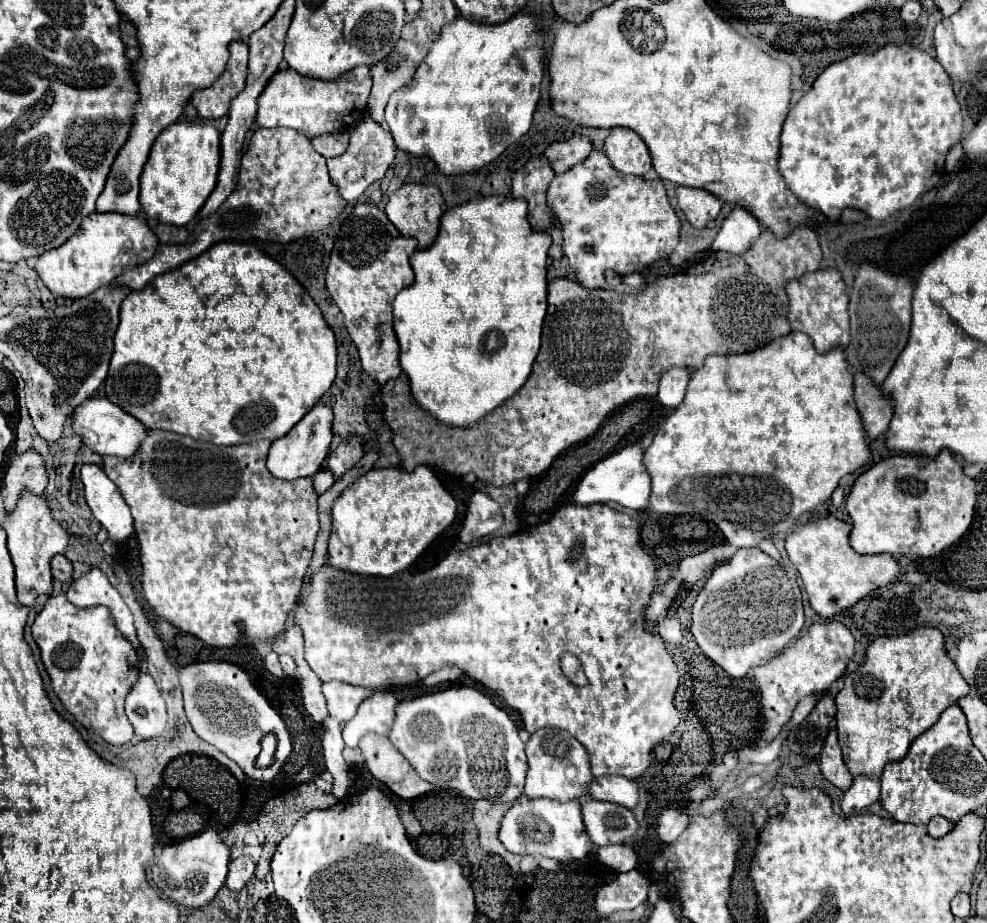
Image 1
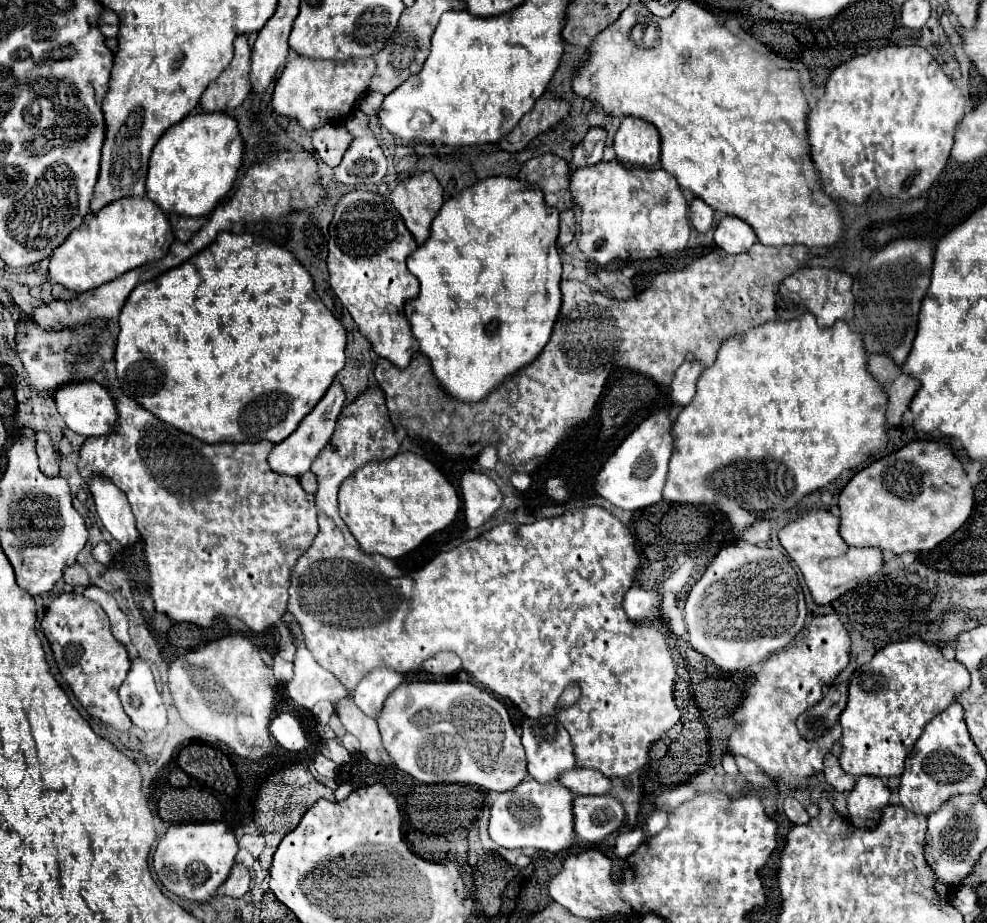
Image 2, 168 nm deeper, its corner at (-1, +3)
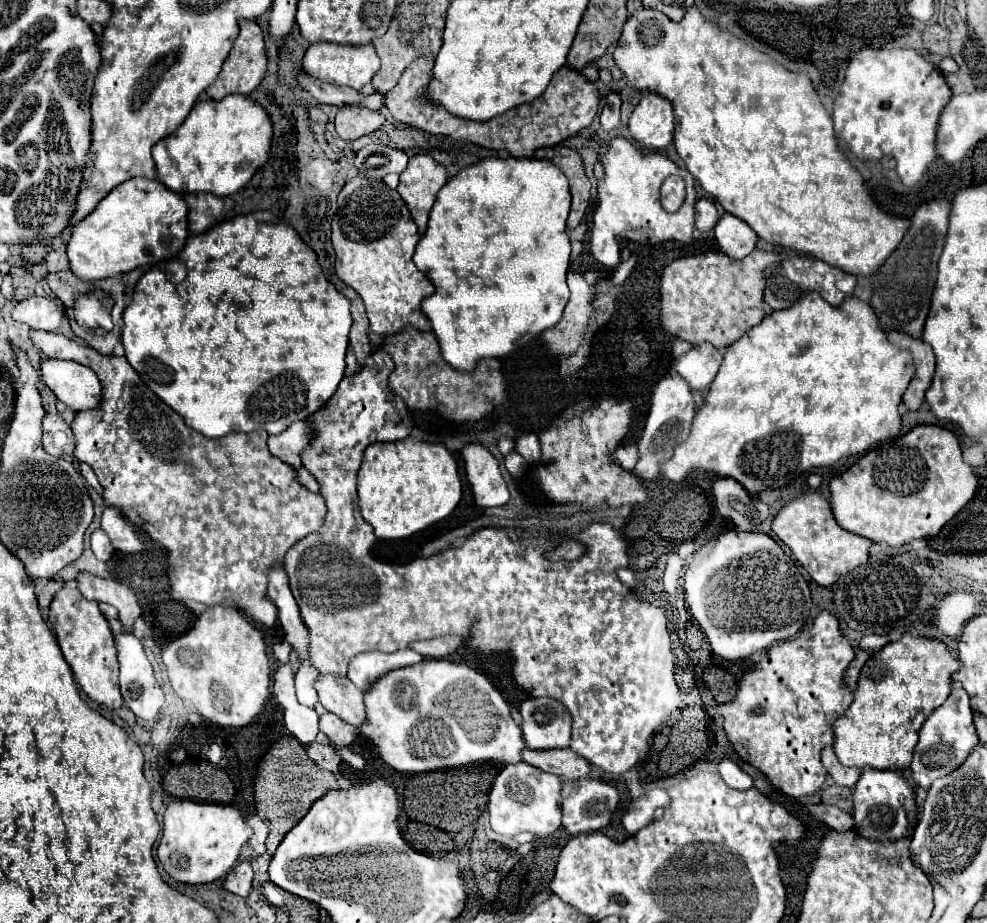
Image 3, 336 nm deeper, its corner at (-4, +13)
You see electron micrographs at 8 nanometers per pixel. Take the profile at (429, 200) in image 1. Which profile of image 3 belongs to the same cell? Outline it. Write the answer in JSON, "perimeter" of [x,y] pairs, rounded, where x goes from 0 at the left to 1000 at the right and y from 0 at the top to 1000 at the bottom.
{"perimeter":[[[421,168],[415,172],[411,185],[405,190],[403,209],[411,218],[424,252],[430,255],[434,231],[442,218],[442,209],[452,198],[452,183],[436,168]]]}

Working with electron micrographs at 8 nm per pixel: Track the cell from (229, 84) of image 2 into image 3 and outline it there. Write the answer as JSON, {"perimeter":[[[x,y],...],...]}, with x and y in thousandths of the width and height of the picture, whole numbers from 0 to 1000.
{"perimeter":[[[243,21],[243,36],[237,44],[237,51],[229,64],[229,68],[225,70],[225,77],[221,81],[221,86],[217,88],[217,92],[213,92],[209,99],[215,107],[227,107],[233,101],[243,101],[243,103],[251,103],[253,99],[257,99],[263,88],[267,86],[270,79],[270,53],[267,53],[267,36],[261,29],[261,25],[251,23],[251,21]]]}

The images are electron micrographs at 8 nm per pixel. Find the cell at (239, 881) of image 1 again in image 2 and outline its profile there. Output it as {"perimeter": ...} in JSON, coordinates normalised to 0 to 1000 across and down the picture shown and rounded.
{"perimeter":[[[238,935],[230,954],[226,957],[226,965],[232,972],[246,972],[252,963],[252,941],[246,935]]]}

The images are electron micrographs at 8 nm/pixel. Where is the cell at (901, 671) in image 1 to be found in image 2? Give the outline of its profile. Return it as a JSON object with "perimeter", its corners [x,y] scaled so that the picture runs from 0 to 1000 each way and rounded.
{"perimeter":[[[931,690],[891,703],[860,738],[860,759],[850,779],[854,788],[854,816],[850,820],[854,835],[866,842],[884,840],[893,844],[913,840],[917,822],[937,785],[982,742],[982,727],[972,716],[959,716],[947,699]]]}

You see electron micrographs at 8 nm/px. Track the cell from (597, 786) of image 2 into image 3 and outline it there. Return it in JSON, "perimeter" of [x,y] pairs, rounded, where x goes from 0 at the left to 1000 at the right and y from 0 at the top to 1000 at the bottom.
{"perimeter":[[[529,811],[529,824],[567,844],[588,844],[598,840],[598,827],[578,811]]]}

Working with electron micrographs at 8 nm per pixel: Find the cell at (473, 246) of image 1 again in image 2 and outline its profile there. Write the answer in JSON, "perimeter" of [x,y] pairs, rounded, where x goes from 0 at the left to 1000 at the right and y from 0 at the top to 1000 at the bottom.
{"perimeter":[[[497,192],[497,194],[491,194],[473,207],[457,213],[455,218],[451,218],[449,224],[445,226],[445,233],[439,237],[439,246],[437,246],[437,255],[435,255],[433,263],[414,276],[412,289],[425,302],[427,313],[425,313],[422,322],[418,322],[410,328],[410,343],[416,352],[418,365],[425,372],[425,380],[437,393],[437,402],[439,402],[441,411],[445,413],[445,419],[457,432],[467,434],[467,437],[489,434],[495,426],[506,421],[512,415],[512,411],[516,411],[526,400],[536,395],[548,382],[548,378],[554,374],[556,363],[558,363],[558,354],[560,354],[564,339],[566,339],[566,333],[568,333],[568,315],[566,315],[568,281],[566,281],[564,265],[562,265],[564,252],[566,252],[566,231],[562,231],[558,224],[554,224],[550,220],[550,211],[548,211],[546,203],[530,198],[530,196],[514,194],[514,192]]]}

